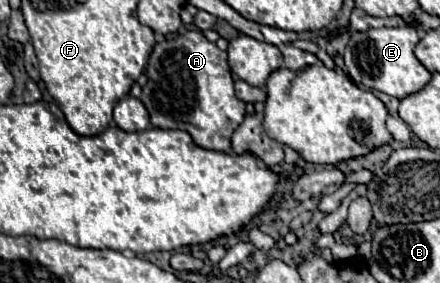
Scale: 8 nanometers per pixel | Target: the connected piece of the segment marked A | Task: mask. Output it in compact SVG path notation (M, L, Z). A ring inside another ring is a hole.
M184 29L174 41L158 41L148 61L148 83L140 101L150 113L152 127L188 131L202 149L230 153L230 139L244 121L246 103L234 93L228 53L208 41L198 29Z

